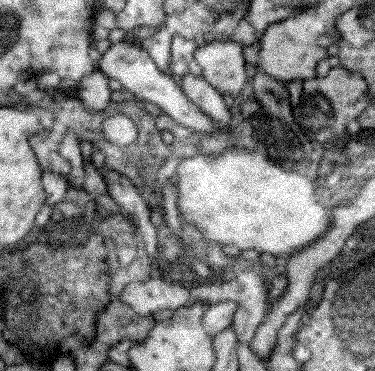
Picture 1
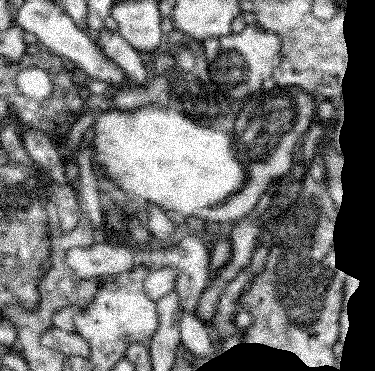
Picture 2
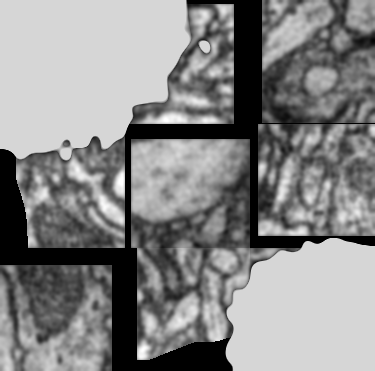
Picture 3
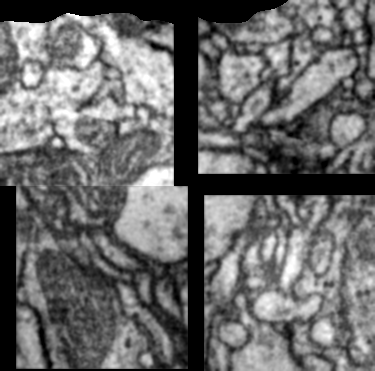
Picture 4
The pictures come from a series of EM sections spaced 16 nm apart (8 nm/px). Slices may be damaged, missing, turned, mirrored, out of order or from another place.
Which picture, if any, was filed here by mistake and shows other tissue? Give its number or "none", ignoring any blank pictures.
none

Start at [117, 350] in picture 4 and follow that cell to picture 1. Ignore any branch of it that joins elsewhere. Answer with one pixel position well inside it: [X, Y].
[353, 336]

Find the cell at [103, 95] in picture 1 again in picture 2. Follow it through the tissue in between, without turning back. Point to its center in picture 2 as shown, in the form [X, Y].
[11, 46]

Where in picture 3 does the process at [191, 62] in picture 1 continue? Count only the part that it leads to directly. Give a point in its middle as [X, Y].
[226, 8]

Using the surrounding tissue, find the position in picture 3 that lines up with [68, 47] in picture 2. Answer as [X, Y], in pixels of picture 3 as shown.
[285, 44]

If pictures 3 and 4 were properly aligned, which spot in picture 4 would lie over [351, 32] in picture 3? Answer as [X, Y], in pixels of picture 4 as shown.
[374, 81]

